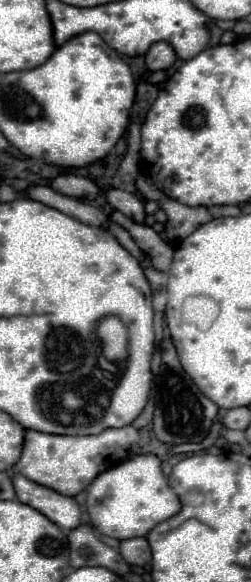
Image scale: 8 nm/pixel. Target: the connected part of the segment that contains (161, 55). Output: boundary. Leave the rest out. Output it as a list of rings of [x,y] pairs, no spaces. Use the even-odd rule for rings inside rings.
[[[154,43],[146,53],[146,67],[148,71],[166,71],[176,61],[176,51],[170,43]]]

